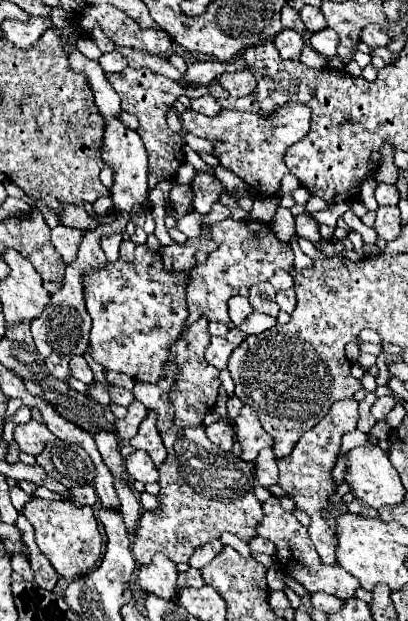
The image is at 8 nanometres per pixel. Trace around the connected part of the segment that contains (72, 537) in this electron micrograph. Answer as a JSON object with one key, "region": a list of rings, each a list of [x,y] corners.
{"region":[[[33,497],[25,503],[21,513],[29,519],[35,529],[35,541],[39,551],[51,561],[55,571],[65,579],[77,579],[95,569],[101,557],[101,533],[91,507],[75,507],[69,501],[43,501]]]}

